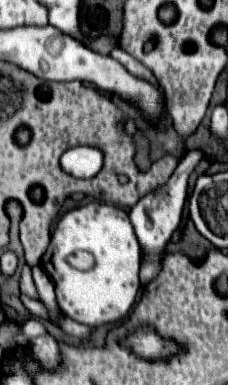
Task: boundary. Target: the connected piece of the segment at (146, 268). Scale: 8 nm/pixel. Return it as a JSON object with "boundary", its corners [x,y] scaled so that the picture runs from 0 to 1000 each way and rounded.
{"boundary":[[[877,387],[829,390],[798,418],[781,423],[746,470],[737,470],[702,491],[649,501],[640,512],[623,512],[605,527],[570,543],[561,564],[579,574],[579,590],[596,600],[605,631],[623,642],[623,688],[614,688],[614,730],[623,740],[649,740],[711,699],[711,616],[754,616],[763,600],[789,584],[798,569],[798,543],[807,543],[807,522],[820,512],[820,486],[833,452],[868,429],[868,418],[886,413],[886,392]]]}

